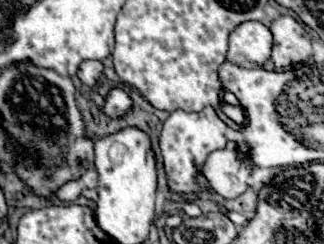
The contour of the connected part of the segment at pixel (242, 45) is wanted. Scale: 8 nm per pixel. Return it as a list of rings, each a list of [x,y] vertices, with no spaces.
[[[244,21],[230,33],[228,61],[240,67],[264,65],[270,59],[272,33],[260,21]]]

